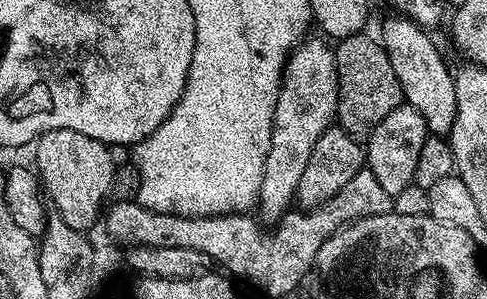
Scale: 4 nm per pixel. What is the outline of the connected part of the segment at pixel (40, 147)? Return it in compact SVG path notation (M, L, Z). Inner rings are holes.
M53 130L43 133L34 141L34 167L41 181L42 191L55 203L54 211L73 230L90 233L95 223L100 223L103 199L111 196L111 187L115 181L117 161L111 157L112 149L89 134L77 134L77 130Z

